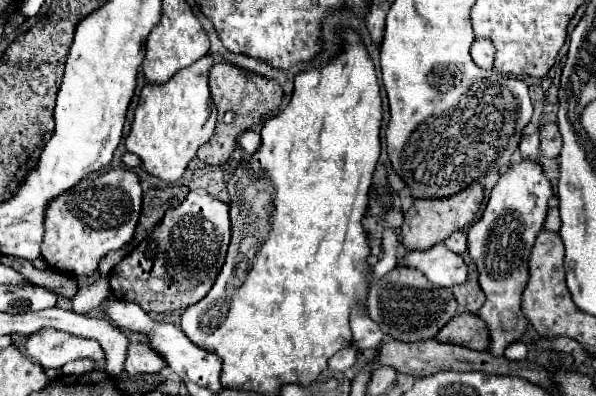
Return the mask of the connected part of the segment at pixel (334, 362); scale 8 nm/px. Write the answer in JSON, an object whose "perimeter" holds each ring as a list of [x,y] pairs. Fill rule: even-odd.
{"perimeter":[[[350,345],[350,347],[338,351],[338,353],[332,357],[330,363],[328,363],[328,367],[334,369],[334,371],[346,371],[346,369],[354,367],[354,363],[356,363],[356,353],[358,353],[358,349]]]}

